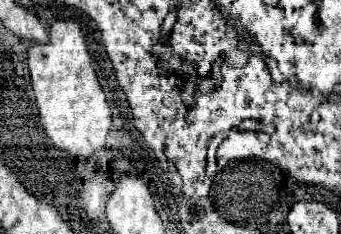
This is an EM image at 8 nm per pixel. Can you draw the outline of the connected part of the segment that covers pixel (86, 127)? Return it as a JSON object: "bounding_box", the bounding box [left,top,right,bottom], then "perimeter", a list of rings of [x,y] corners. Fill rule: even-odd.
{"bounding_box":[28,20,112,156],"perimeter":[[[56,20],[50,28],[50,40],[28,48],[28,66],[40,120],[50,140],[74,156],[92,156],[102,148],[112,124],[112,112],[92,68],[80,24]]]}

